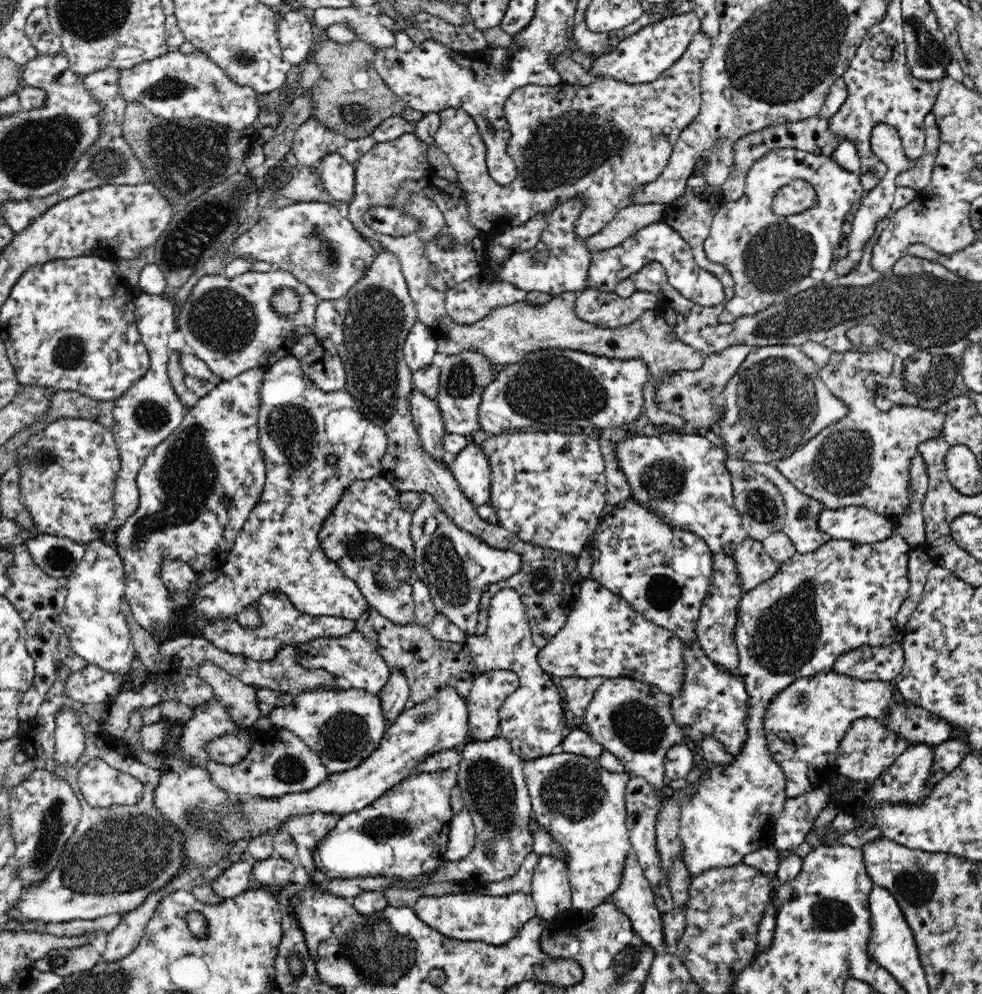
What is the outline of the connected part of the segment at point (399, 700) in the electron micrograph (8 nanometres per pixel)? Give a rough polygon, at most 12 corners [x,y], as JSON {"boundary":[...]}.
{"boundary":[[400,669],[377,694],[388,725],[410,698],[406,675]]}

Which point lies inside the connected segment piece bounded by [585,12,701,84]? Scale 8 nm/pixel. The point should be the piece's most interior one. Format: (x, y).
(641, 58)

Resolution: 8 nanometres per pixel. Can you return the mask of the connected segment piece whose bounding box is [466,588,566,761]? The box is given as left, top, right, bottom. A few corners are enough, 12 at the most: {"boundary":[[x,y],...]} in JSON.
{"boundary":[[516,589],[467,635],[477,674],[509,670],[500,737],[524,761],[559,750],[566,717]]}

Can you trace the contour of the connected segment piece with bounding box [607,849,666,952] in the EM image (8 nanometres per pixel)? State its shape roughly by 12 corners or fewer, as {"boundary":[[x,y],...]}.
{"boundary":[[634,849],[607,902],[634,932],[666,950],[662,914]]}

